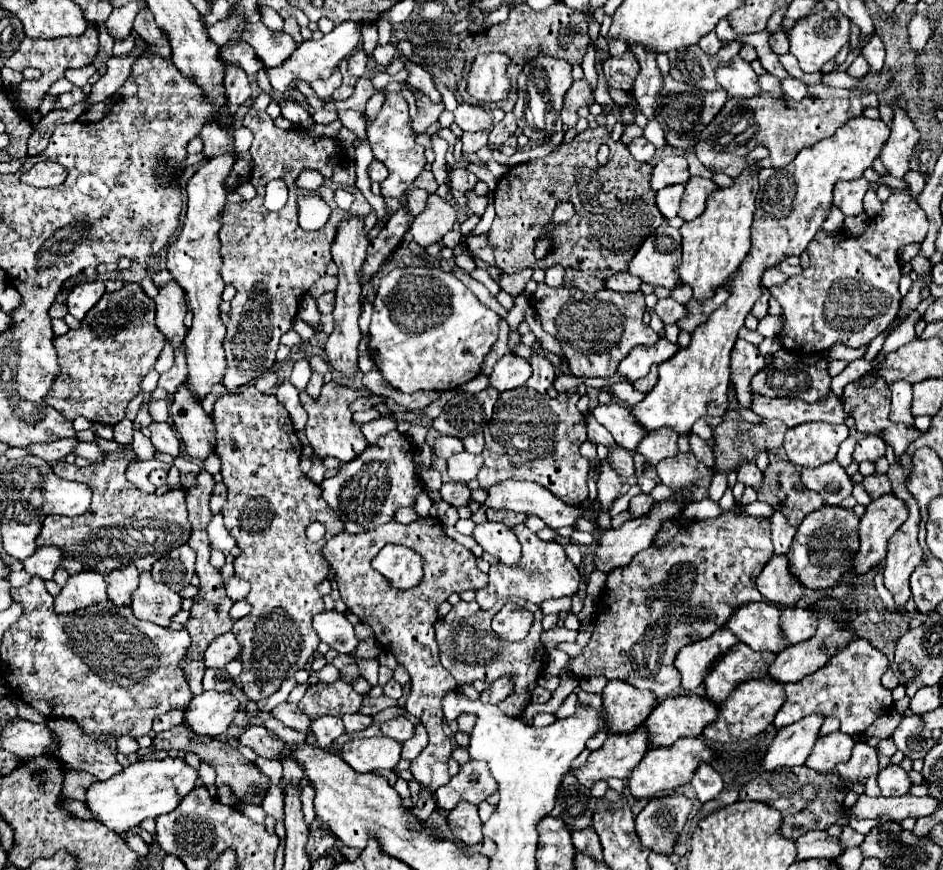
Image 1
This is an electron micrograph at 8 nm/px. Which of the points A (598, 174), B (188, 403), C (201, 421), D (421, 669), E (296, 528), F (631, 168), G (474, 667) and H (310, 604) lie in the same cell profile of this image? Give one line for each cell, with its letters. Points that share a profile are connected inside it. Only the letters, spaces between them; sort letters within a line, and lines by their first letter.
A F
B C
D
E H
G

